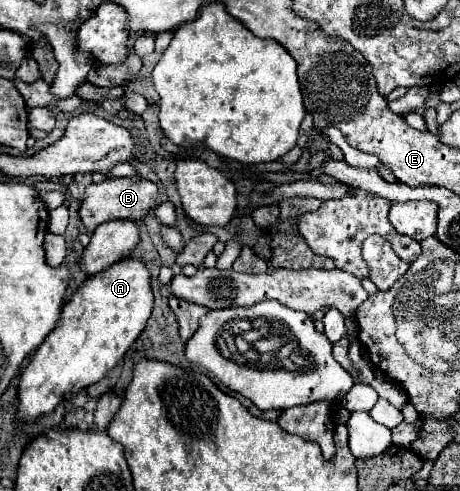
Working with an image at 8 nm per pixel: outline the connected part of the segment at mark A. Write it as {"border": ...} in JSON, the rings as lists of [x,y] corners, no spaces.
{"border":[[[121,259],[105,271],[91,275],[63,305],[59,325],[45,337],[25,367],[17,391],[17,415],[33,421],[51,413],[59,401],[101,381],[125,355],[131,343],[145,329],[153,311],[151,271],[139,259]]]}

